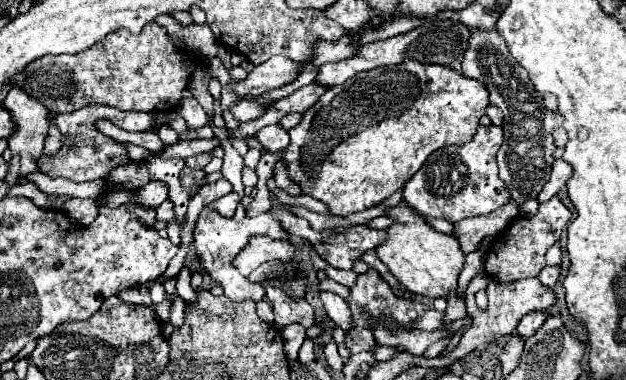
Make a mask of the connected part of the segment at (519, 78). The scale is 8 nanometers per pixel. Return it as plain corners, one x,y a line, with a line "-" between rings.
497,28
493,30
471,30
471,38
467,42
467,50
463,54
463,74
469,78
479,80
483,86
487,86
491,104
497,106
505,114
503,130
505,130
505,142
501,150
497,152
499,162
499,174
503,182
507,184
507,190
517,206
521,206
525,200
537,198
545,182
549,180
551,166
553,166
553,130
561,124
561,114
555,114
545,108
543,98
539,98
535,86
531,84
527,70
521,68

